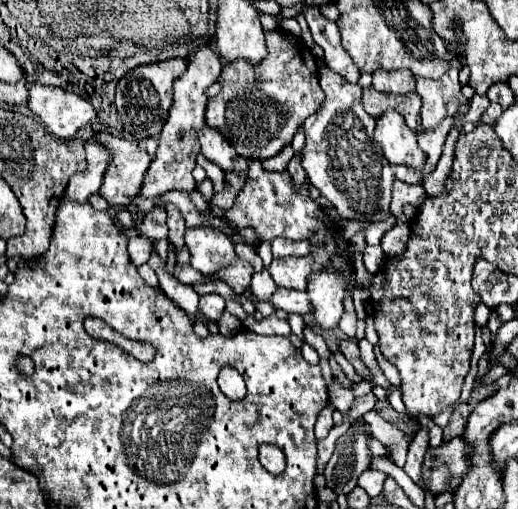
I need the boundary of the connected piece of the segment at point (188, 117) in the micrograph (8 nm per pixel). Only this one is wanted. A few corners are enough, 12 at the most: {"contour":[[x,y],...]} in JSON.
{"contour":[[201,48],[175,80],[141,198],[195,188],[207,88],[223,64]]}

